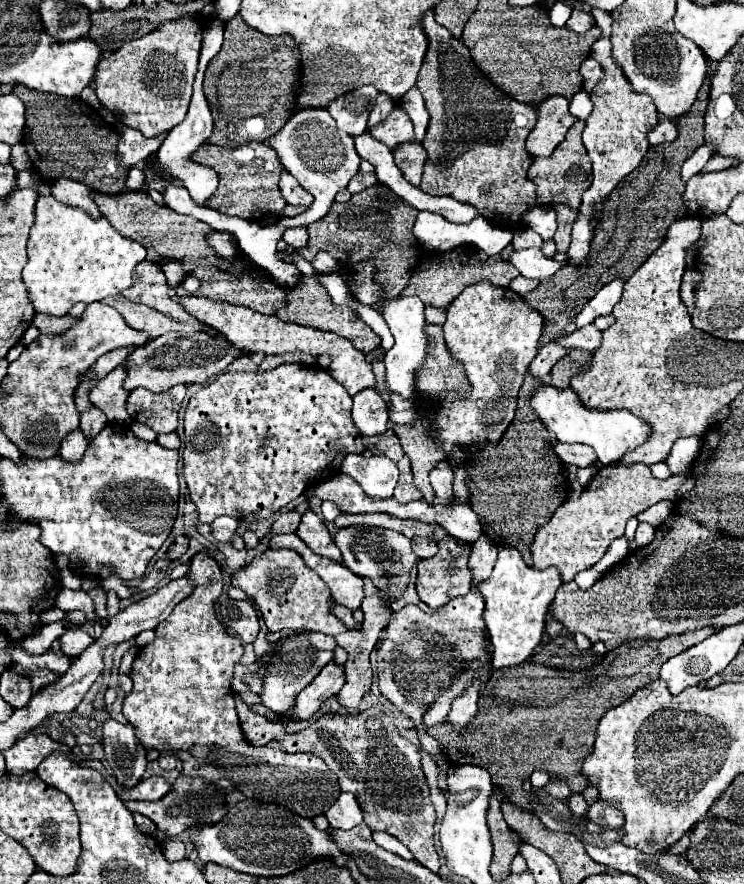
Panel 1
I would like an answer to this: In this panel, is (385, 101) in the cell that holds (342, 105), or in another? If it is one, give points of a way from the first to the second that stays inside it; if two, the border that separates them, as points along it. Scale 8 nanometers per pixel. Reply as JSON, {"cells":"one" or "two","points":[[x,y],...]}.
{"cells":"two","points":[[366,131],[369,114],[371,113],[371,110],[373,110],[373,108],[375,107],[375,104],[377,103],[377,98],[379,97],[380,93]]}

